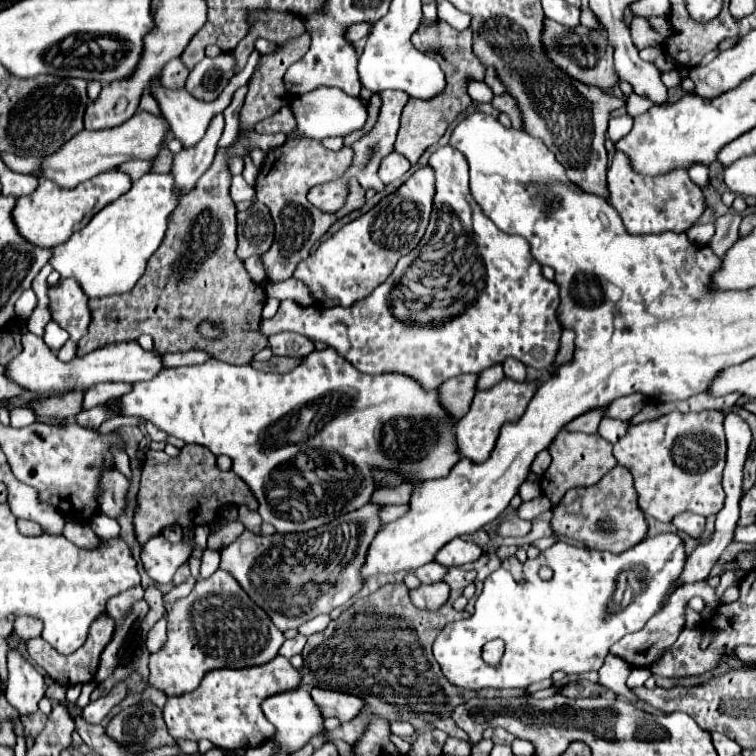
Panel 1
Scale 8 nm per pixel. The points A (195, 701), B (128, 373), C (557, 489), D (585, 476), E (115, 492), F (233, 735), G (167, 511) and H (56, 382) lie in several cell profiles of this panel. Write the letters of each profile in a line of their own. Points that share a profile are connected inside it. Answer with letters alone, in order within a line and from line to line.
A F
B H
C D
E
G

